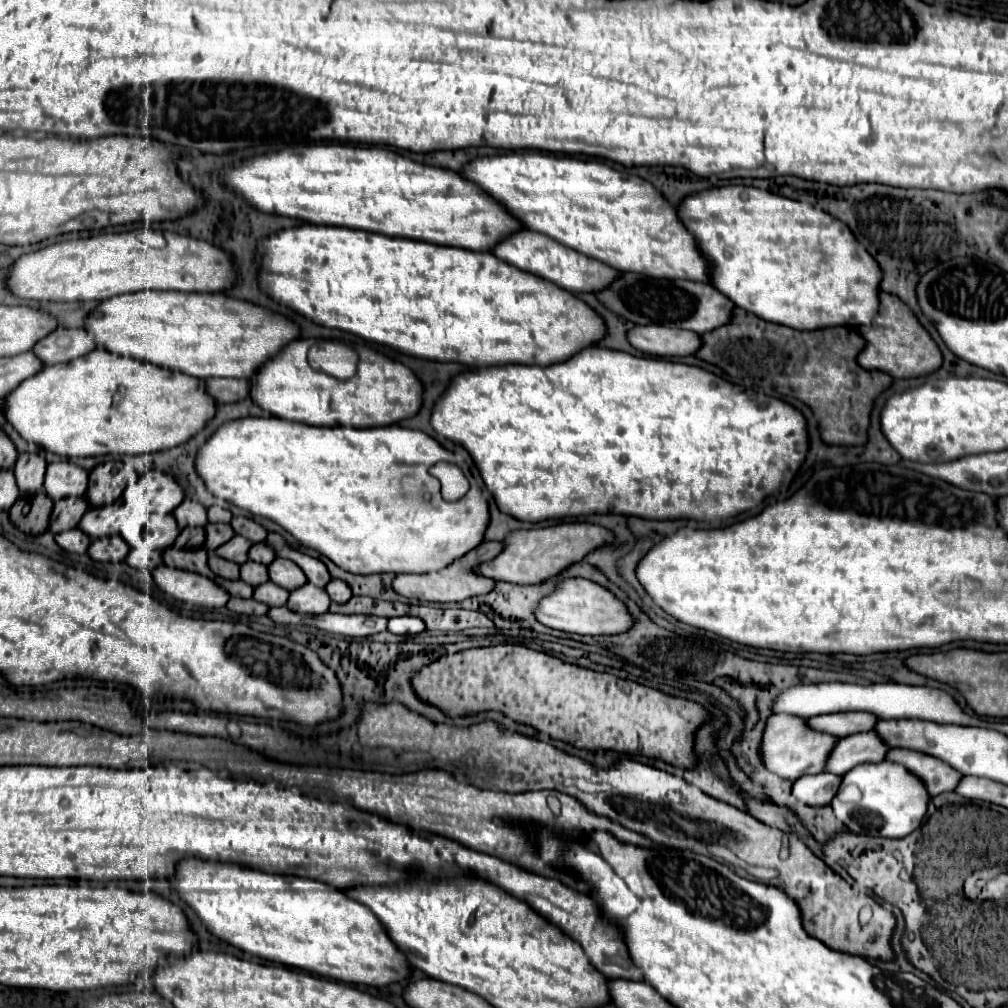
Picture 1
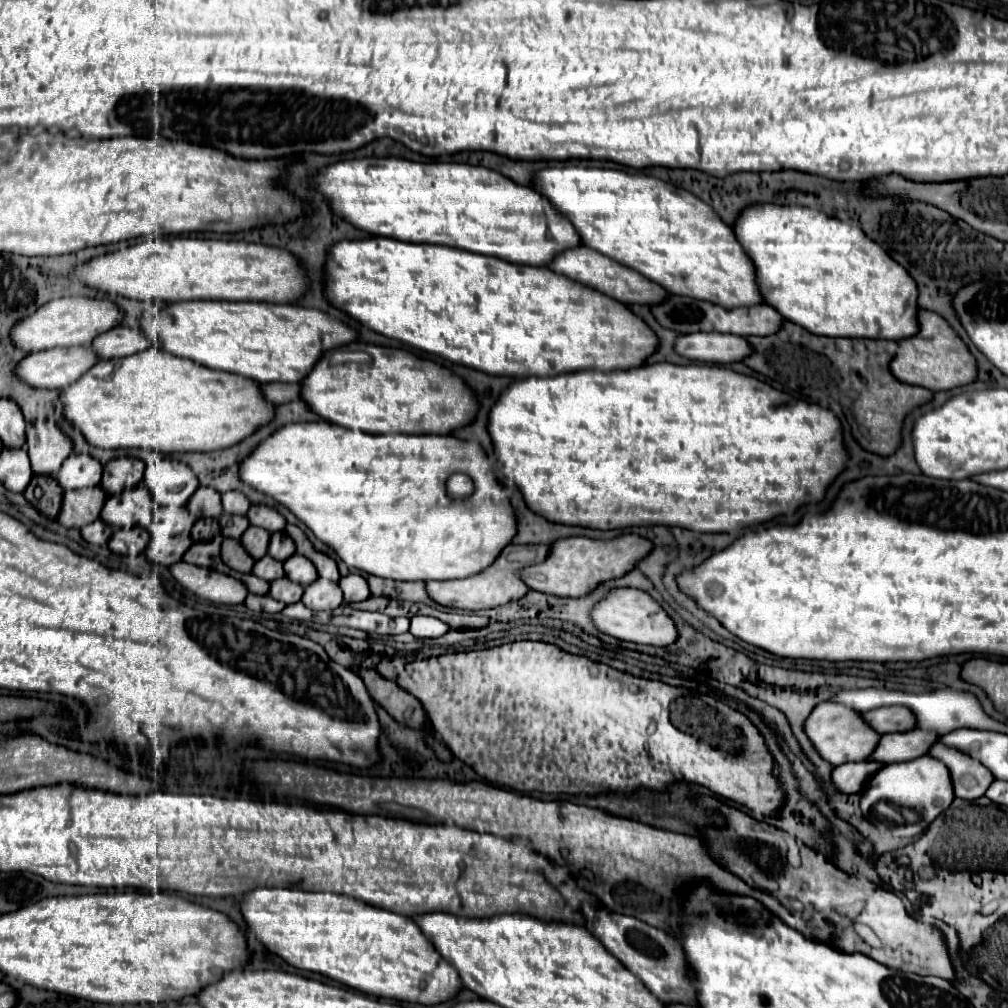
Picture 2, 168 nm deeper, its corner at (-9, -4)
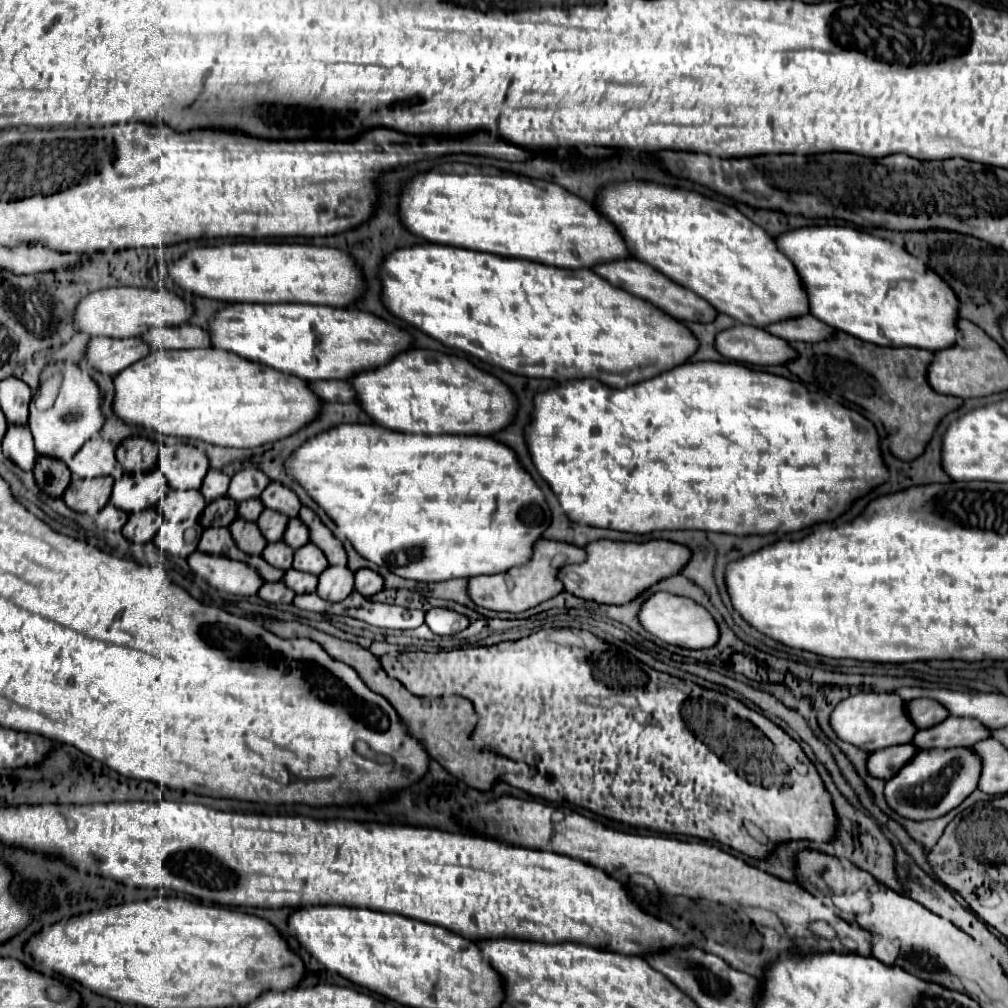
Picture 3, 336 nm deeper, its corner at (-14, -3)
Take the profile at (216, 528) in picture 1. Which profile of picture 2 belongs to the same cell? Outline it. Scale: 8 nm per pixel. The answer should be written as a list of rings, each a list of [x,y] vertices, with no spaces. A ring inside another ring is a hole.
[[[231,513],[221,515],[219,523],[221,523],[221,535],[233,537],[233,539],[239,539],[243,535],[243,531],[249,527],[249,519],[245,515],[237,517],[237,515],[231,515]]]

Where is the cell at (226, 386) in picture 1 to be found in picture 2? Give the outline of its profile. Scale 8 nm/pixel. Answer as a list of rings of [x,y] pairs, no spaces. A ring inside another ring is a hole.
[[[273,383],[273,385],[265,385],[263,391],[275,405],[283,405],[283,403],[291,403],[299,399],[301,385],[299,383]]]

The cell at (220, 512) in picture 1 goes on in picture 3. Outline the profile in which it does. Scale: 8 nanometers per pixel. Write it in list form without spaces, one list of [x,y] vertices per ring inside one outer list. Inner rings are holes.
[[[248,468],[246,472],[238,472],[232,482],[230,482],[230,488],[228,488],[228,496],[240,504],[244,500],[252,500],[252,498],[258,498],[262,494],[262,490],[270,484],[270,480],[262,474],[262,472],[256,472],[254,468]]]

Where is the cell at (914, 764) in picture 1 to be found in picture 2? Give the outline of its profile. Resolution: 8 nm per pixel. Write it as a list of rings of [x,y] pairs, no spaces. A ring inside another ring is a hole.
[[[937,743],[933,745],[929,755],[935,759],[941,759],[949,767],[951,777],[953,777],[955,795],[961,799],[983,797],[989,785],[995,781],[993,773],[989,773],[985,765],[981,765],[979,761],[973,761],[973,757],[969,757],[967,753],[961,753],[959,749]]]

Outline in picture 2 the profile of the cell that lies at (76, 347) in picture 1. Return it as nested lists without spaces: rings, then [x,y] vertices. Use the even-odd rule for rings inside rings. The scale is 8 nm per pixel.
[[[115,327],[103,335],[99,335],[91,347],[97,351],[101,359],[113,359],[113,357],[125,357],[139,353],[143,349],[149,349],[149,341],[141,337],[139,329],[129,329],[129,327]]]

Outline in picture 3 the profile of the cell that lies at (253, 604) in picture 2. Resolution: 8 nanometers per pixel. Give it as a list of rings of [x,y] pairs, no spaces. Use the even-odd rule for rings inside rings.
[[[278,582],[278,584],[262,584],[262,588],[258,590],[258,596],[270,604],[278,604],[278,602],[290,604],[294,598],[294,592],[290,592],[290,588],[286,588],[282,582]]]

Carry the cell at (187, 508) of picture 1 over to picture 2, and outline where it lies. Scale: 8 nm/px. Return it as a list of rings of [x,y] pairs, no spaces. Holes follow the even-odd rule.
[[[199,487],[197,493],[187,501],[187,509],[195,517],[219,517],[221,515],[221,495],[215,489]]]

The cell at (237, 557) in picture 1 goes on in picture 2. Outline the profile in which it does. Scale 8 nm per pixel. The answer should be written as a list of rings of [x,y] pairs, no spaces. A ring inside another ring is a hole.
[[[249,527],[243,535],[241,535],[241,543],[243,547],[247,549],[247,553],[253,557],[253,559],[259,559],[267,553],[267,547],[269,547],[269,537],[271,533],[267,529],[261,529],[261,527]]]

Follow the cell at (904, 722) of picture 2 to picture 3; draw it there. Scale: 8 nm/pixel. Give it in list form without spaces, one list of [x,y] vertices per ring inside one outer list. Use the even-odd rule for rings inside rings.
[[[928,698],[910,700],[904,704],[904,710],[916,728],[930,728],[934,724],[940,724],[948,716],[942,704],[938,704],[936,700],[928,700]]]

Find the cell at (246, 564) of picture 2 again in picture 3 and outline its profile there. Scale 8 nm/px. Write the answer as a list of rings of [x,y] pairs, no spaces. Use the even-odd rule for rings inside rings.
[[[234,520],[234,524],[230,524],[230,534],[236,542],[236,546],[246,552],[248,556],[260,556],[262,550],[266,548],[266,540],[260,536],[258,526],[254,522],[246,522],[246,520]]]

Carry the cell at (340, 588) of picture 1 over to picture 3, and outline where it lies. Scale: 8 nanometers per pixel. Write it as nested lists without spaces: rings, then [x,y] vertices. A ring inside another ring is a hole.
[[[358,570],[356,578],[354,578],[354,590],[358,594],[362,594],[364,598],[374,596],[376,592],[380,592],[384,588],[384,580],[380,574],[372,572],[372,570]]]

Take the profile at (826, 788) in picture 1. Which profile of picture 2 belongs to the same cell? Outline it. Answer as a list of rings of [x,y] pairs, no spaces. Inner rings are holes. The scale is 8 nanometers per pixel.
[[[859,761],[859,763],[845,763],[835,767],[833,771],[833,783],[843,793],[861,793],[865,789],[865,783],[869,781],[871,773],[881,769],[883,765],[877,765],[877,761]]]

